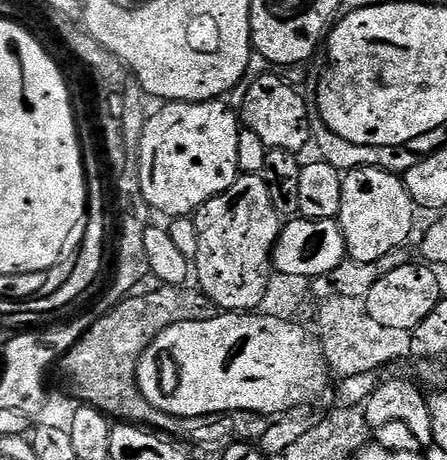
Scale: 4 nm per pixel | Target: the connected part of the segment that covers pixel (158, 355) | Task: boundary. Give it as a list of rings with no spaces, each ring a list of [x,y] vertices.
[[[224,311],[214,319],[170,326],[150,343],[147,351],[141,357],[140,364],[137,367],[137,382],[140,385],[142,395],[154,407],[172,416],[206,418],[212,414],[236,413],[238,411],[267,415],[283,414],[288,409],[286,408],[288,392],[291,389],[324,389],[328,385],[328,375],[330,376],[330,368],[327,359],[324,357],[324,348],[321,342],[316,337],[312,338],[302,326],[295,325],[294,322],[295,320],[282,317],[266,317],[260,311]]]

